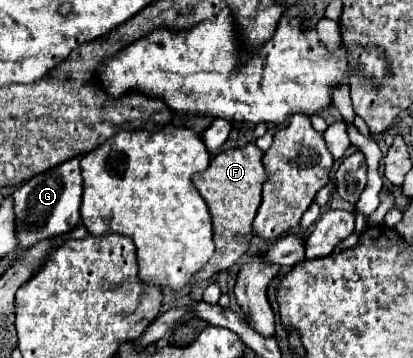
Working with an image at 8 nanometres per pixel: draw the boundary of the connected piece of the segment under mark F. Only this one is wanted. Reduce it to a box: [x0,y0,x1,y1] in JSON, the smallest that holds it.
[192,143,266,281]

